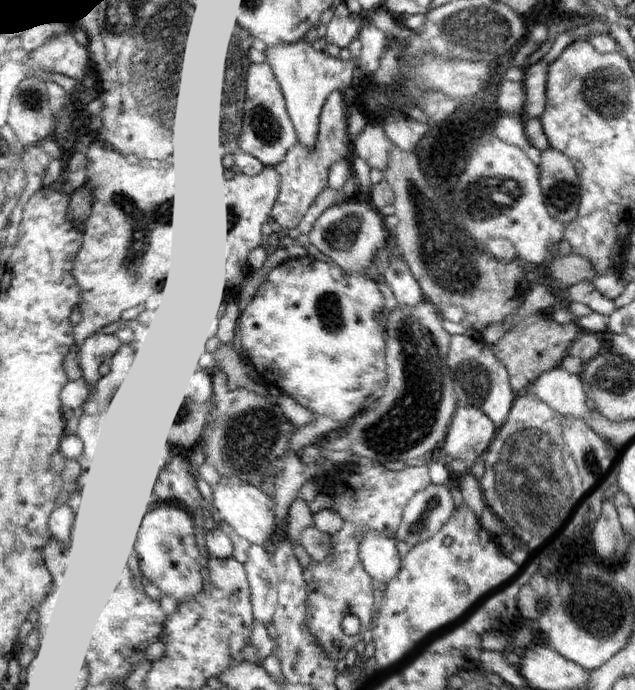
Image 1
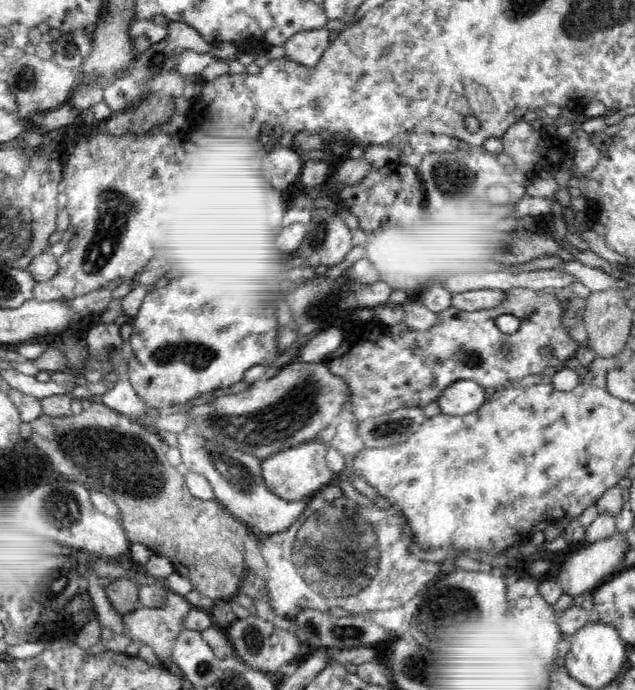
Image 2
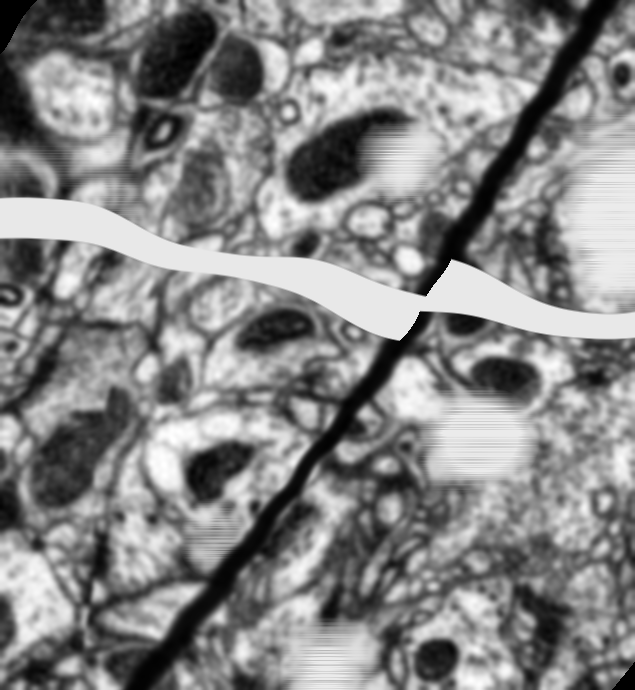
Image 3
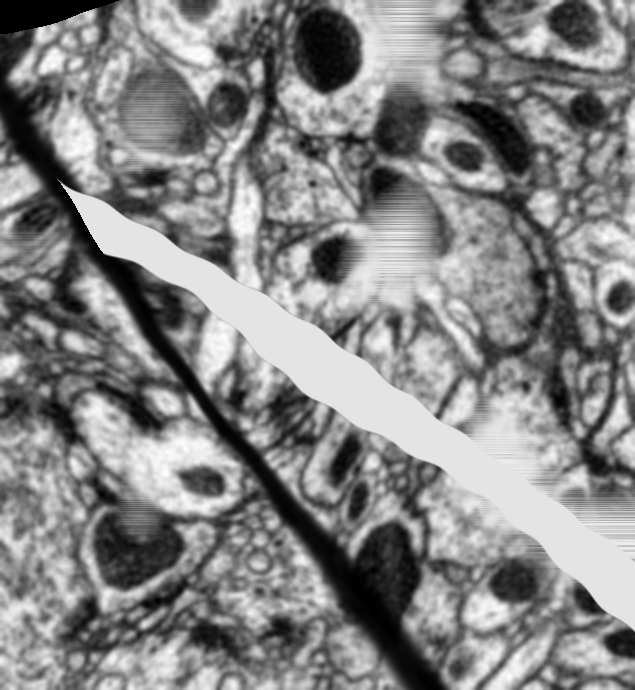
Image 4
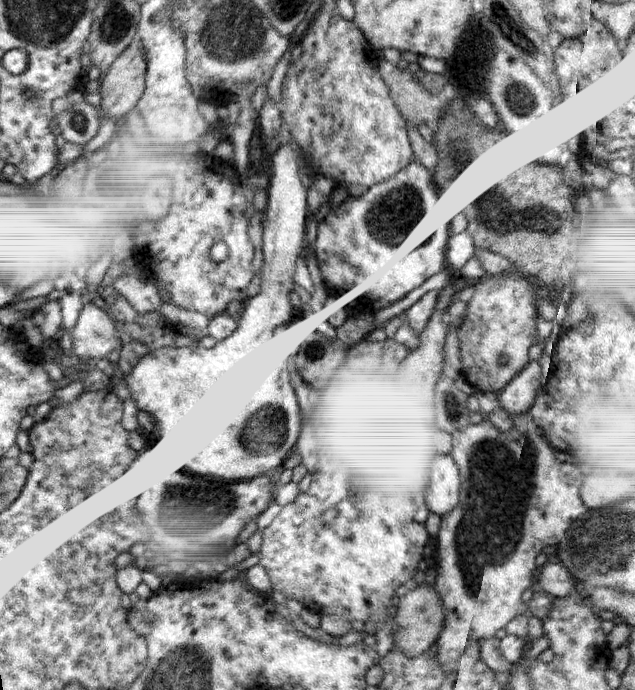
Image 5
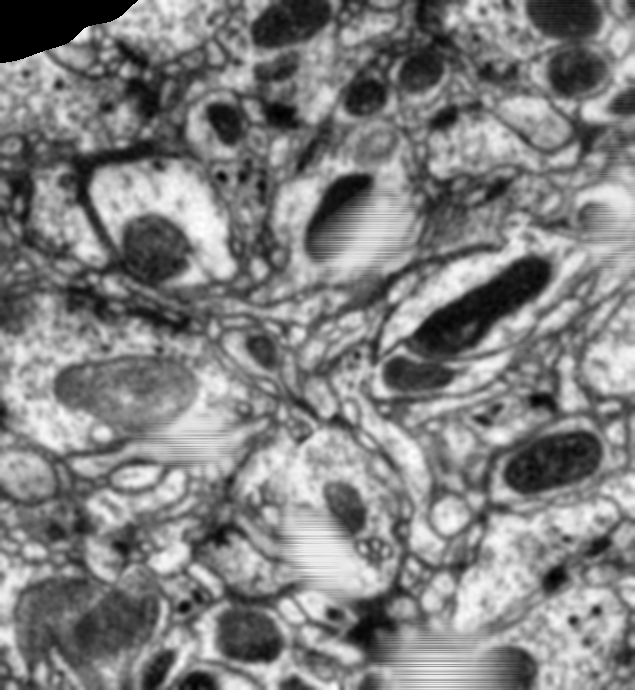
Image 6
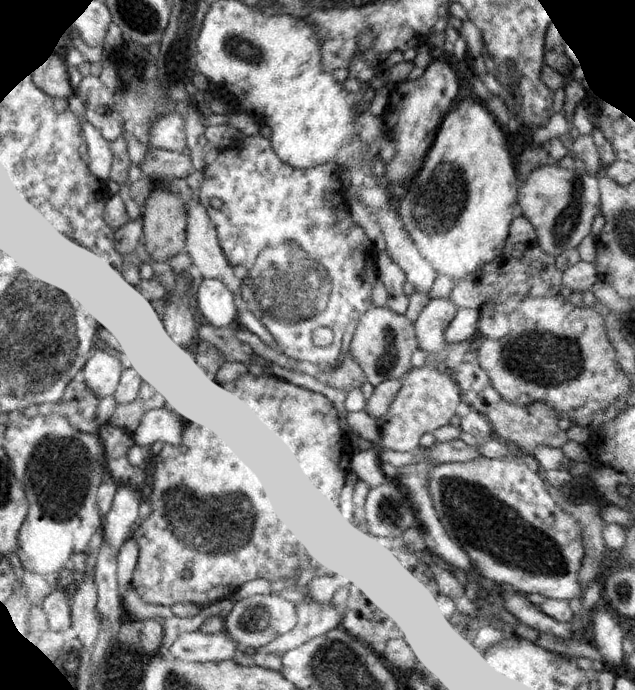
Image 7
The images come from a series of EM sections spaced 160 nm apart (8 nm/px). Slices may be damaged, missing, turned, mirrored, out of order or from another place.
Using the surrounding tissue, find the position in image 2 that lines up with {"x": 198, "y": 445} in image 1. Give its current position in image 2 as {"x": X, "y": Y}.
{"x": 355, "y": 240}

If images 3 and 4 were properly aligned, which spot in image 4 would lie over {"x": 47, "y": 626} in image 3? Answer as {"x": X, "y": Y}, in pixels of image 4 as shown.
{"x": 296, "y": 99}

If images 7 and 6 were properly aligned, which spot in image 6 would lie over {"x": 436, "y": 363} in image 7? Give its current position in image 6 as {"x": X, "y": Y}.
{"x": 290, "y": 316}

